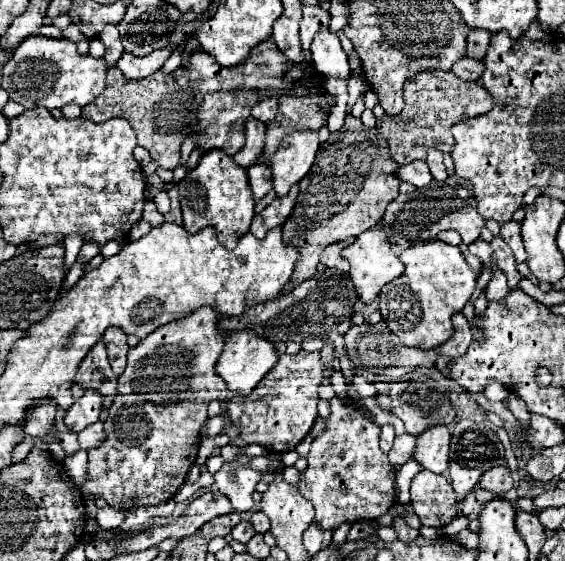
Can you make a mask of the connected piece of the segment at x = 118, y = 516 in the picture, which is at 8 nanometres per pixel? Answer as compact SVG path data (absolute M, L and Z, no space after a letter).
M104 507L96 515L96 521L102 529L116 529L122 525L124 519L126 519L126 511L120 511L116 507Z

